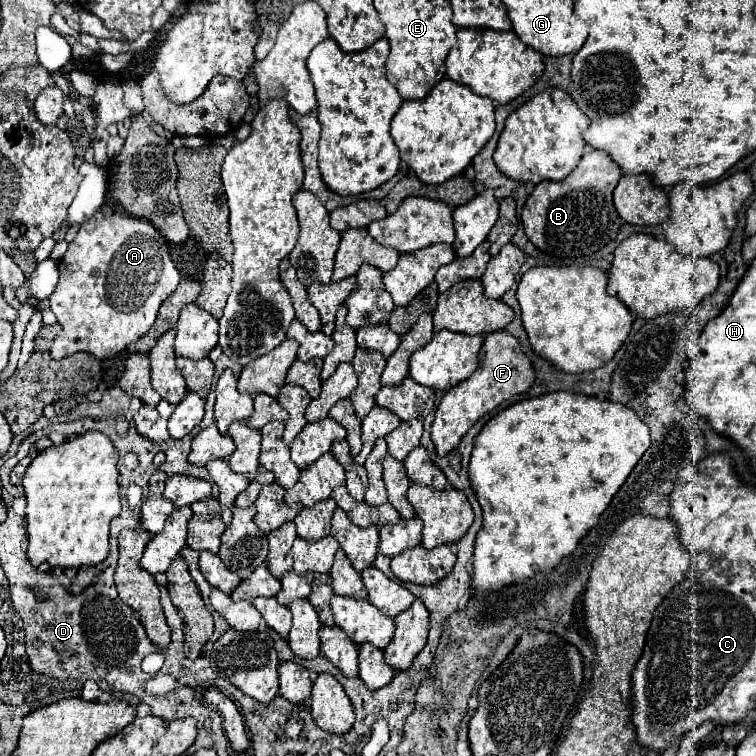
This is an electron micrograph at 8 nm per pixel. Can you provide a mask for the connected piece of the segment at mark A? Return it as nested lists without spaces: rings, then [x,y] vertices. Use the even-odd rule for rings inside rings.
[[[96,212],[86,224],[80,226],[58,268],[60,282],[56,292],[50,296],[50,310],[56,314],[58,324],[62,326],[62,332],[50,350],[54,360],[62,360],[74,352],[88,352],[98,360],[114,358],[120,350],[142,338],[152,328],[160,304],[180,284],[180,272],[170,260],[164,236],[146,220],[126,214],[104,216],[102,212]]]

